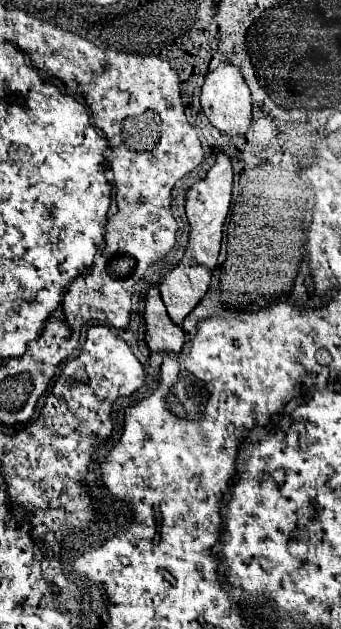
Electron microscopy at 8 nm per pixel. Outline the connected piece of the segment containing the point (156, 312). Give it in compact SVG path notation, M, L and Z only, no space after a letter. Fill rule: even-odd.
M150 285L146 295L146 343L152 351L174 351L178 353L184 345L184 331L180 325L174 325L166 313L162 297L156 285Z

